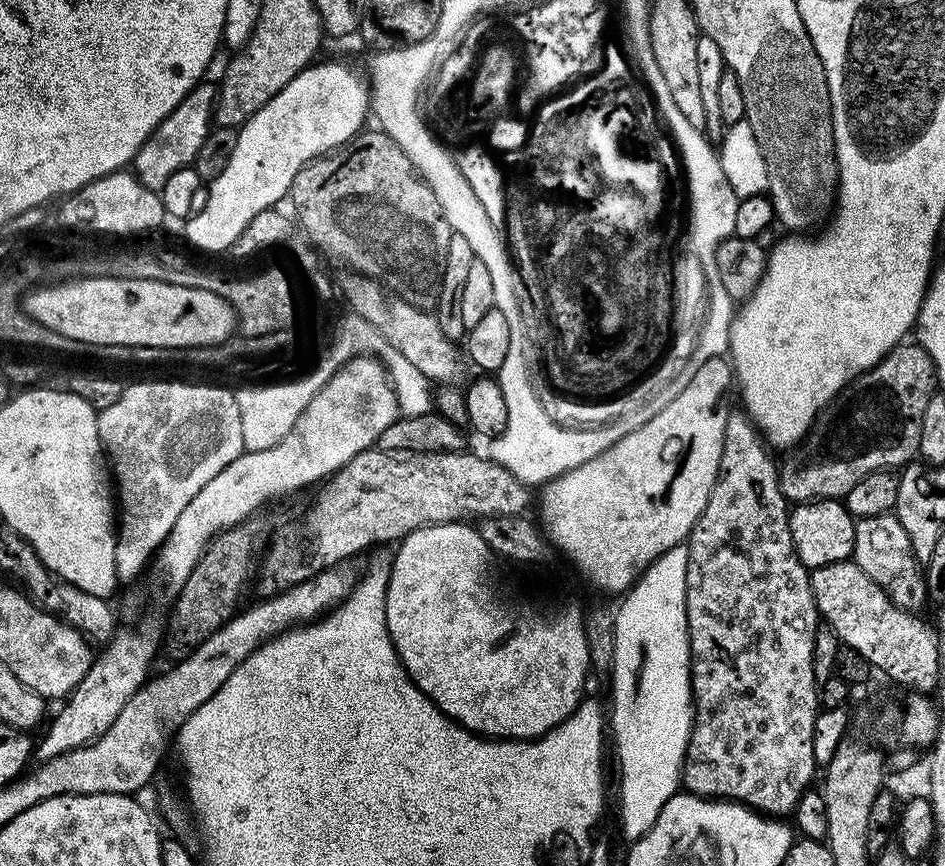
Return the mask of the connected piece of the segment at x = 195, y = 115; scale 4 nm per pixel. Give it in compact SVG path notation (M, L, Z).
M201 82L197 84L186 98L182 98L179 106L160 123L146 138L146 142L138 150L136 159L130 168L142 186L146 186L157 194L162 190L166 178L174 174L174 170L191 168L198 158L198 150L202 150L202 142L206 142L208 133L214 127L214 113L218 103L218 88L215 83Z

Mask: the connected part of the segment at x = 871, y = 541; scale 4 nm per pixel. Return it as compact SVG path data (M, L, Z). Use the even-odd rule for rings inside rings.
M892 513L874 514L874 518L859 518L854 526L854 550L851 559L856 561L878 586L905 611L915 613L916 608L926 604L928 600L928 585L921 561L917 560L910 546L910 534L902 530L902 522Z

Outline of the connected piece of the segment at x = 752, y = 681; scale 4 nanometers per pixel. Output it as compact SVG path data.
M729 411L720 473L706 510L686 541L686 622L692 651L690 699L694 715L682 784L694 796L735 800L761 814L784 818L796 810L796 803L818 776L812 745L818 711L812 661L818 613L810 570L798 558L790 538L790 501L782 494L778 464L771 454L748 413Z

